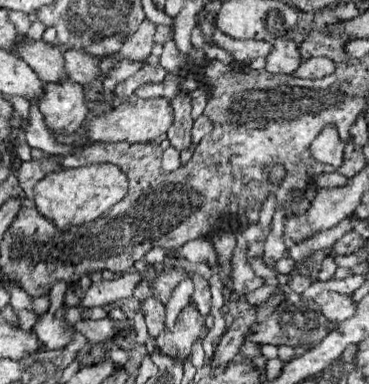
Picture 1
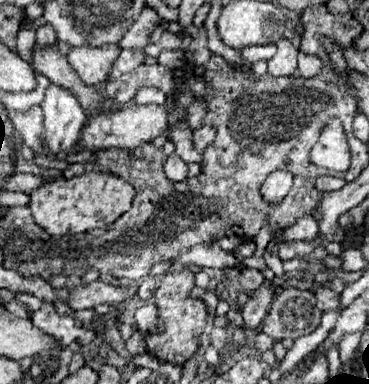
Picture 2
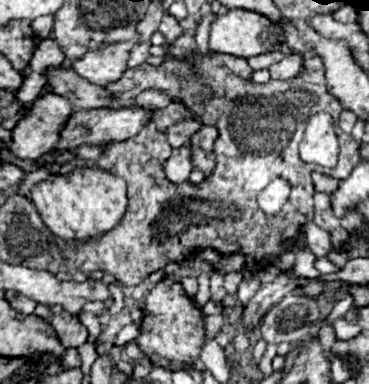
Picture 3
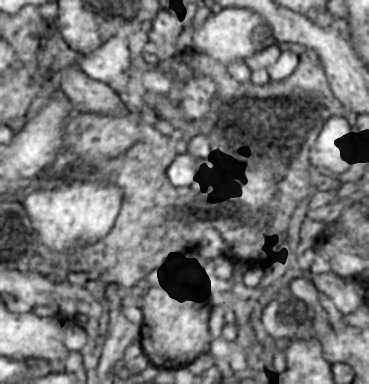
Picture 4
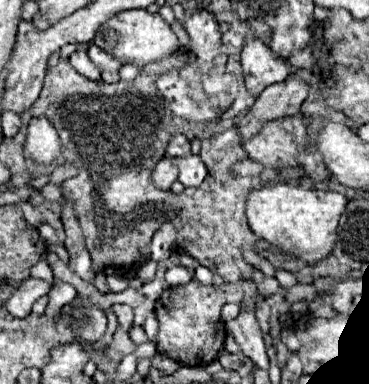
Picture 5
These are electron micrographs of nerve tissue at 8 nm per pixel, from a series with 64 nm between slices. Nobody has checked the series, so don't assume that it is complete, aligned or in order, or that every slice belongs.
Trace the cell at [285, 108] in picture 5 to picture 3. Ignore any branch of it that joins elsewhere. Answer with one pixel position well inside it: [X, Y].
[85, 96]

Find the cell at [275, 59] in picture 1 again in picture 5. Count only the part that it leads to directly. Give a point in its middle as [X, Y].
[78, 60]

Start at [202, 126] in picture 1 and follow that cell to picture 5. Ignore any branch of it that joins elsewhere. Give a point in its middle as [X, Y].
[180, 146]

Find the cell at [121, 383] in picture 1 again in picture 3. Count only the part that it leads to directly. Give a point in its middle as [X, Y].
[100, 375]

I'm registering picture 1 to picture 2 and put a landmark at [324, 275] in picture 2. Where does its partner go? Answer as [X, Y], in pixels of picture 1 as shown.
[327, 278]

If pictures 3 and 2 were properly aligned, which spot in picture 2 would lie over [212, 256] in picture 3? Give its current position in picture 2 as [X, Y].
[220, 247]

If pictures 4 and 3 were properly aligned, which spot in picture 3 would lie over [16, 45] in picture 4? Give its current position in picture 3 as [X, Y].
[10, 57]

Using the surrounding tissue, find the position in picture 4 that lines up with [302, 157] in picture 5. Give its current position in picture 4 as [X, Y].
[68, 157]

